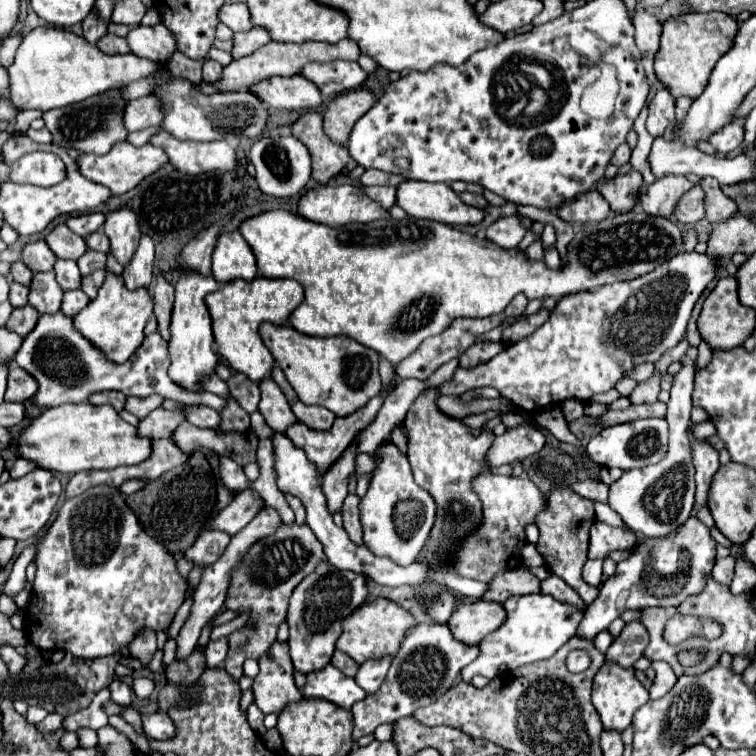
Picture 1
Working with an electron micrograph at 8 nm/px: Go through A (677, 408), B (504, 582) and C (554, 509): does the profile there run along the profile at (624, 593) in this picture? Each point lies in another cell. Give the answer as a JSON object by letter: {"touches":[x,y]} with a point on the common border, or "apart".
{"A":{"touches":[668,532]},"B":"apart","C":{"touches":[596,597]}}

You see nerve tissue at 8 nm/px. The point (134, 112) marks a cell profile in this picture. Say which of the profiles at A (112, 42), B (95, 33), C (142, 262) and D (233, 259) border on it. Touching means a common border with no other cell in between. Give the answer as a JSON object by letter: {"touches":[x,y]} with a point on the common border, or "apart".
{"A":"apart","B":"apart","C":"apart","D":"apart"}

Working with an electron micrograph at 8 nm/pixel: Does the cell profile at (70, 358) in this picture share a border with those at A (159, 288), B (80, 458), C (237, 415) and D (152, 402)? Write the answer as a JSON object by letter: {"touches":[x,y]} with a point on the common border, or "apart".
{"A":{"touches":[162,336]},"B":{"touches":[65,403]},"C":{"touches":[224,404]},"D":{"touches":[146,396]}}

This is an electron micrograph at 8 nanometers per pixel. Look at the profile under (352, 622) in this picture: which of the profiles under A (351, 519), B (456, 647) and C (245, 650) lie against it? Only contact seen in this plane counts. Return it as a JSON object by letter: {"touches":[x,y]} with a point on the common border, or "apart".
{"A":"apart","B":{"touches":[403,639]},"C":"apart"}

